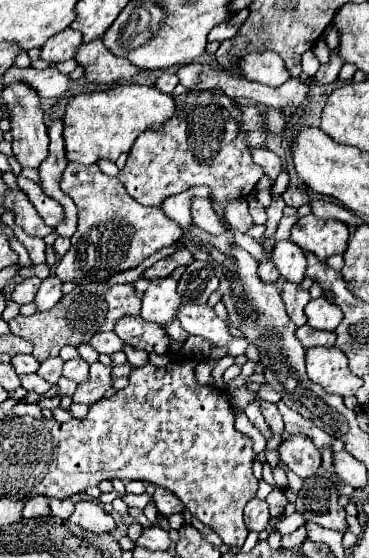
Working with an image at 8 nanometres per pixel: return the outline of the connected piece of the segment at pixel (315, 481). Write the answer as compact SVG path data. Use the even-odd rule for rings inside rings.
M311 477L305 479L303 489L297 493L297 513L305 517L305 521L313 521L325 529L347 533L345 509L337 503L337 489L327 477Z

